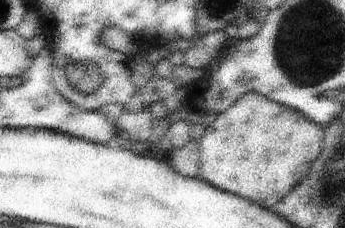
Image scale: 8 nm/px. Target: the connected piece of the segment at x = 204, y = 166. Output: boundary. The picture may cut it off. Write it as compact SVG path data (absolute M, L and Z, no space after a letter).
M248 91L245 95L242 95L229 109L226 109L223 113L215 116L213 123L206 127L204 136L200 141L200 177L205 179L211 185L218 187L226 192L231 192L241 197L246 197L252 202L259 204L261 207L272 208L276 203L279 203L284 197L287 197L293 189L295 189L309 173L311 164L319 157L319 154L323 151L324 137L326 131L322 125L315 123L312 119L305 117L301 111L297 111L292 107L283 105L275 100L269 99L266 95L258 94L256 91Z

